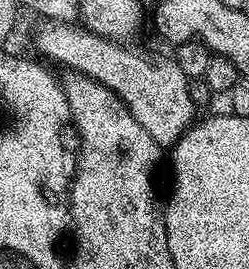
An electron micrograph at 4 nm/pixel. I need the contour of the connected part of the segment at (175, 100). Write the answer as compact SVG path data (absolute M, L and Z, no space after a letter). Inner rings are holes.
M66 21L39 22L32 41L41 53L41 58L50 57L65 65L65 70L81 73L102 83L138 119L138 124L146 130L146 135L154 139L162 147L175 145L177 139L193 124L192 112L197 112L197 105L191 101L187 90L189 78L178 67L171 56L163 57L160 53L143 53L140 49L128 49L127 44L108 41L102 35L94 35L76 23Z

